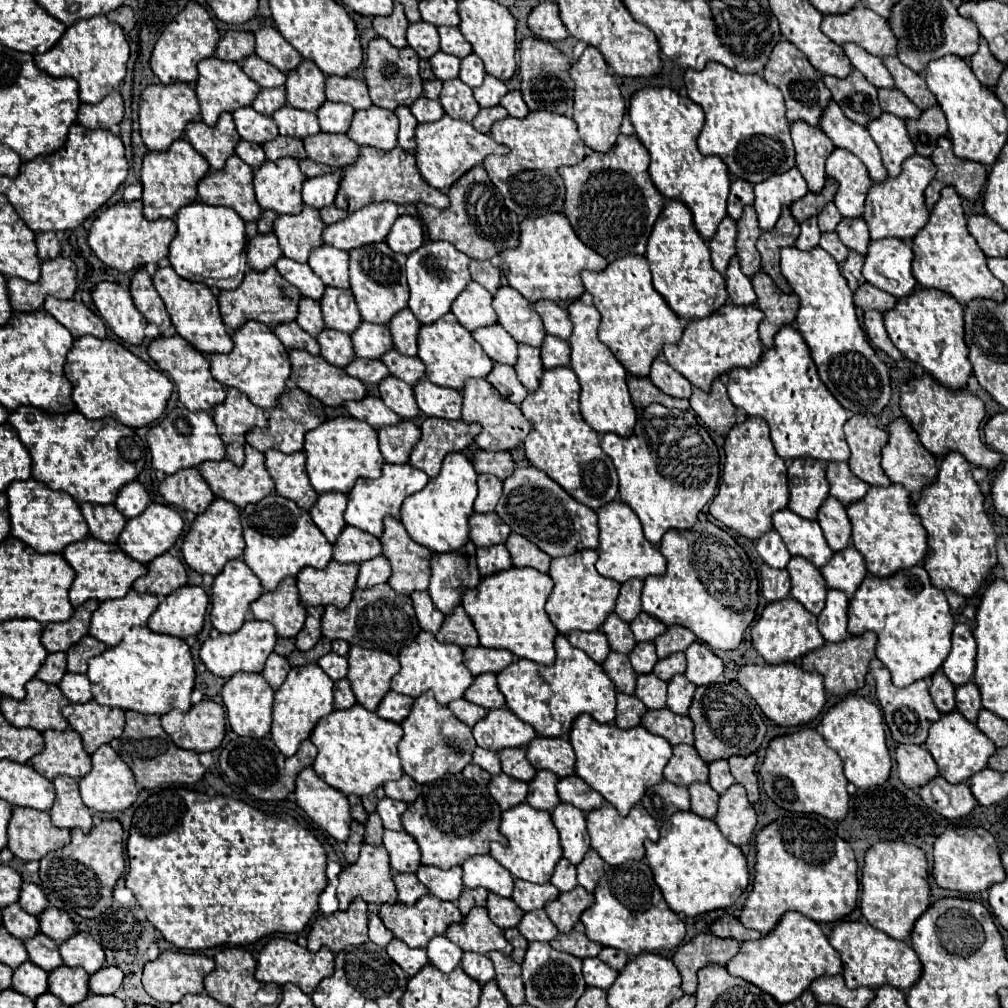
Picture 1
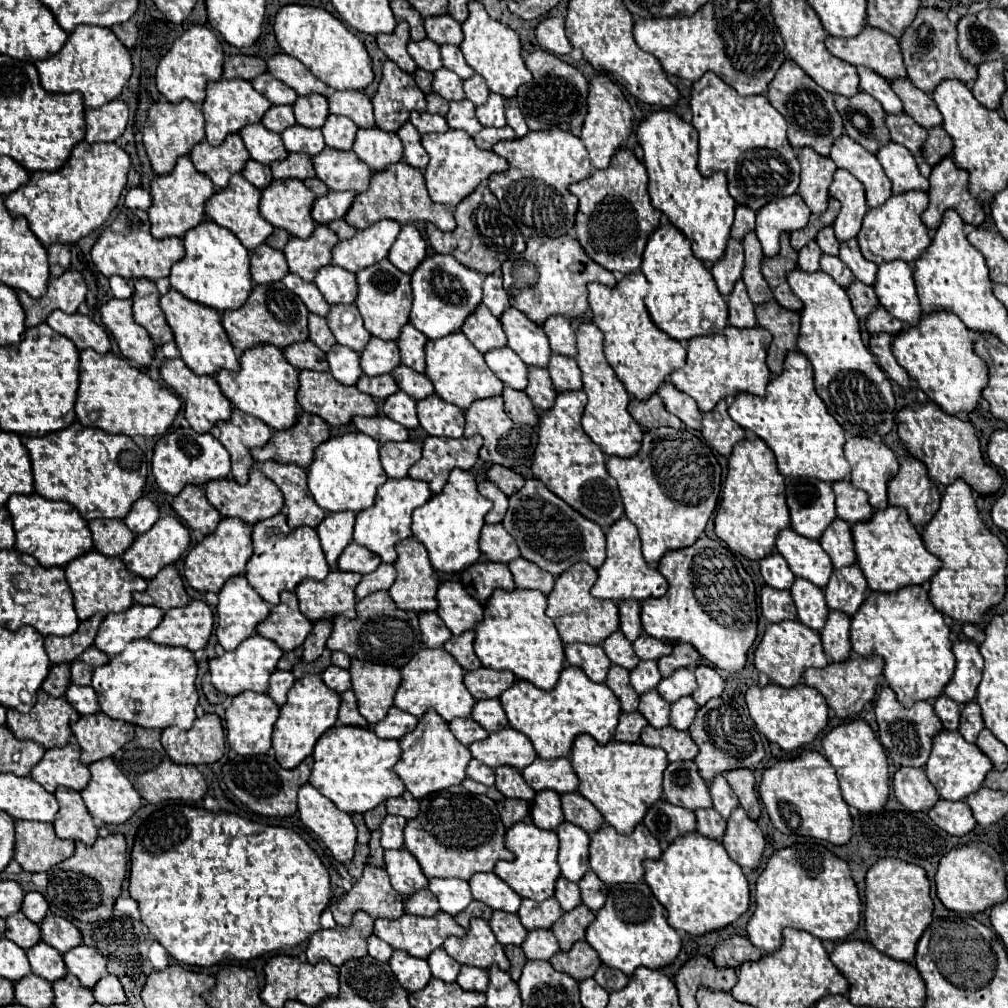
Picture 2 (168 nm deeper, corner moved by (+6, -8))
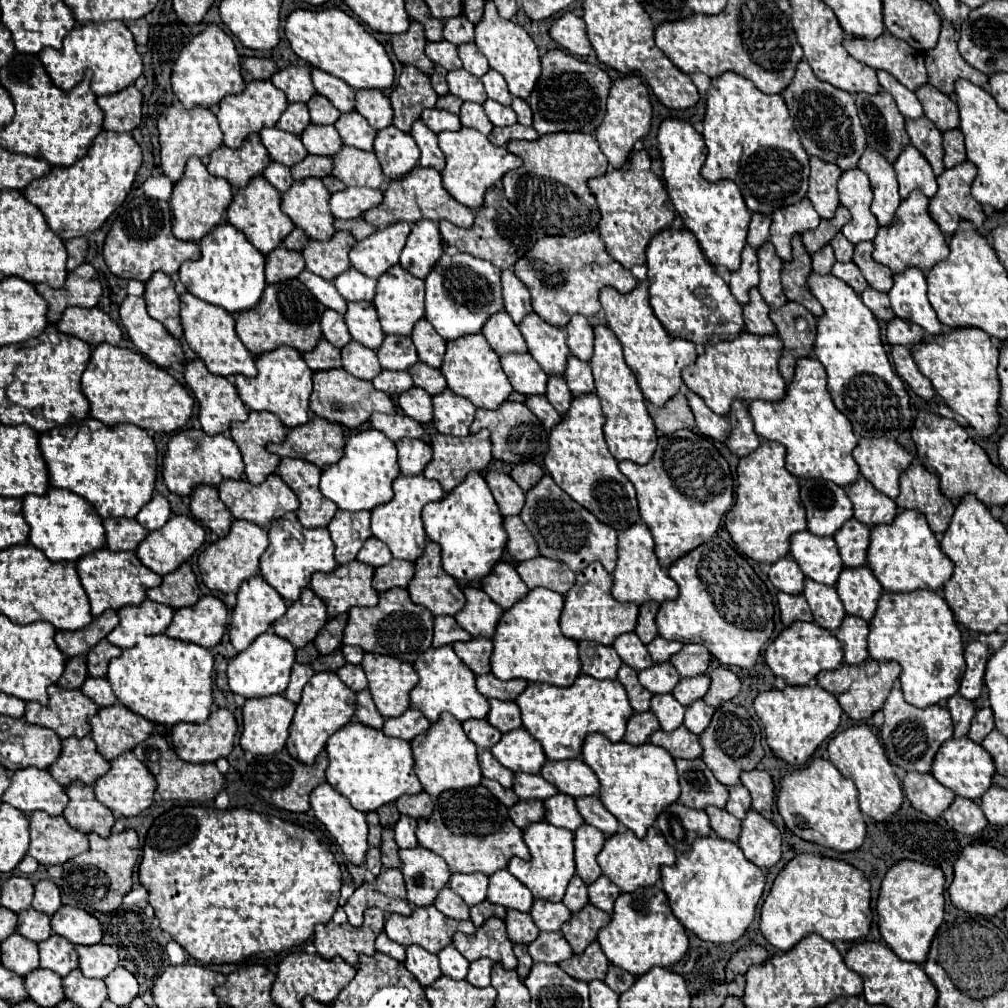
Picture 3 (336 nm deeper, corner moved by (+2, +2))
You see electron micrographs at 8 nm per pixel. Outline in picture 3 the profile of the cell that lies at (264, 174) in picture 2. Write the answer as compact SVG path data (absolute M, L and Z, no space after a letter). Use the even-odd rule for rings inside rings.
M270 161L270 163L268 163L268 167L264 169L262 177L264 177L266 181L270 181L280 193L284 193L284 189L292 185L290 169L288 169L286 165L278 165L276 161Z

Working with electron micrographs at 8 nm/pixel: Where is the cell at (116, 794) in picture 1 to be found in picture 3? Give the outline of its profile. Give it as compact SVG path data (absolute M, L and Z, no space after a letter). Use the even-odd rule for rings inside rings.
M130 751L112 759L110 771L106 775L98 777L98 781L94 783L96 799L102 805L106 805L116 817L132 817L132 815L142 813L144 809L148 809L154 803L154 791L156 791L156 781L152 777L152 773L148 773L148 769Z

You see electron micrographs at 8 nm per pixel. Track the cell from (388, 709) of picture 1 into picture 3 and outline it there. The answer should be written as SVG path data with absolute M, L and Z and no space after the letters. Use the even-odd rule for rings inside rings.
M408 707L400 717L390 717L384 721L384 735L388 737L400 737L410 741L410 737L416 737L418 733L424 733L430 727L430 721L414 707Z

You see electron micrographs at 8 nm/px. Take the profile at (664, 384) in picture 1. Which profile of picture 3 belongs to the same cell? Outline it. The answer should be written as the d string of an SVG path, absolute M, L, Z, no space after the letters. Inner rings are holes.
M686 391L686 399L688 399L688 407L694 413L696 429L704 437L712 437L716 441L724 441L724 437L728 437L728 433L730 433L730 423L726 421L726 417L716 415L708 405L704 405L702 397L698 397L692 391Z

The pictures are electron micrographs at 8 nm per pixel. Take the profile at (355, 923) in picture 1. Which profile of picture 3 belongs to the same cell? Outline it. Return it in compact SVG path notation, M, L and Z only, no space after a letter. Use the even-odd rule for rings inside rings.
M370 907L364 911L364 923L360 927L352 927L350 923L334 925L332 921L316 925L314 947L324 959L332 959L334 955L338 955L346 963L356 965L358 955L372 955L376 951L374 939L384 929L384 917L386 913L382 909Z

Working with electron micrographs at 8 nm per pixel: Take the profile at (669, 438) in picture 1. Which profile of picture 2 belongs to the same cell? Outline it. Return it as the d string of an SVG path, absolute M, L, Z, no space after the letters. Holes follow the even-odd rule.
M672 427L646 431L638 455L630 459L608 457L606 467L618 481L626 517L638 527L644 559L652 567L658 565L666 551L694 545L716 513L722 471L708 443L692 431L676 431Z

